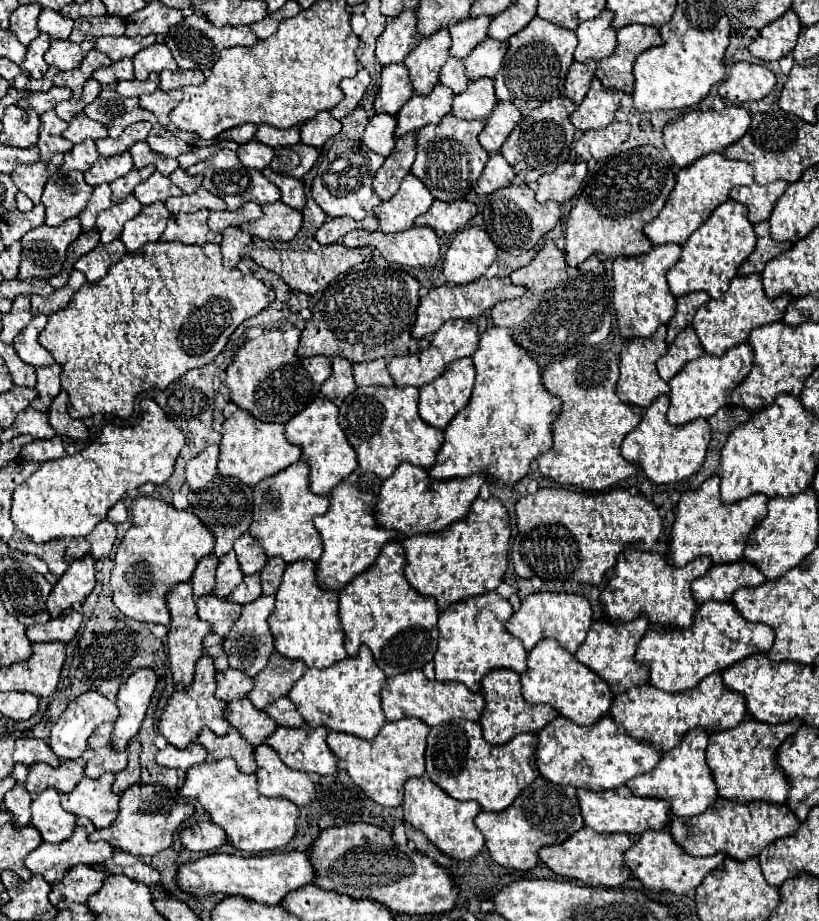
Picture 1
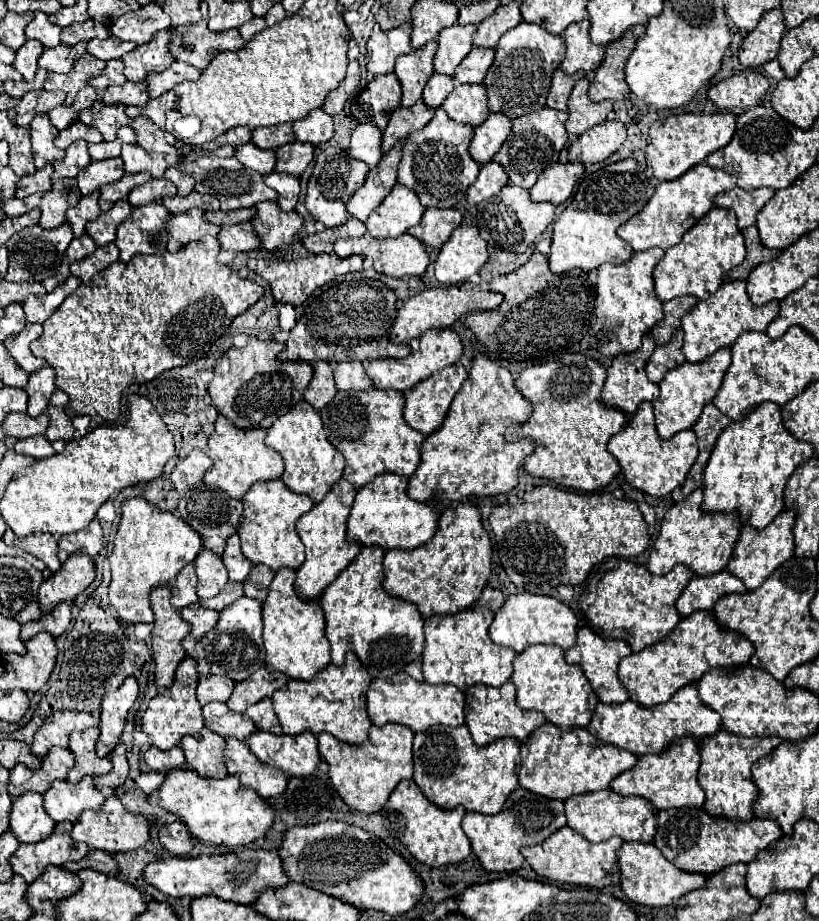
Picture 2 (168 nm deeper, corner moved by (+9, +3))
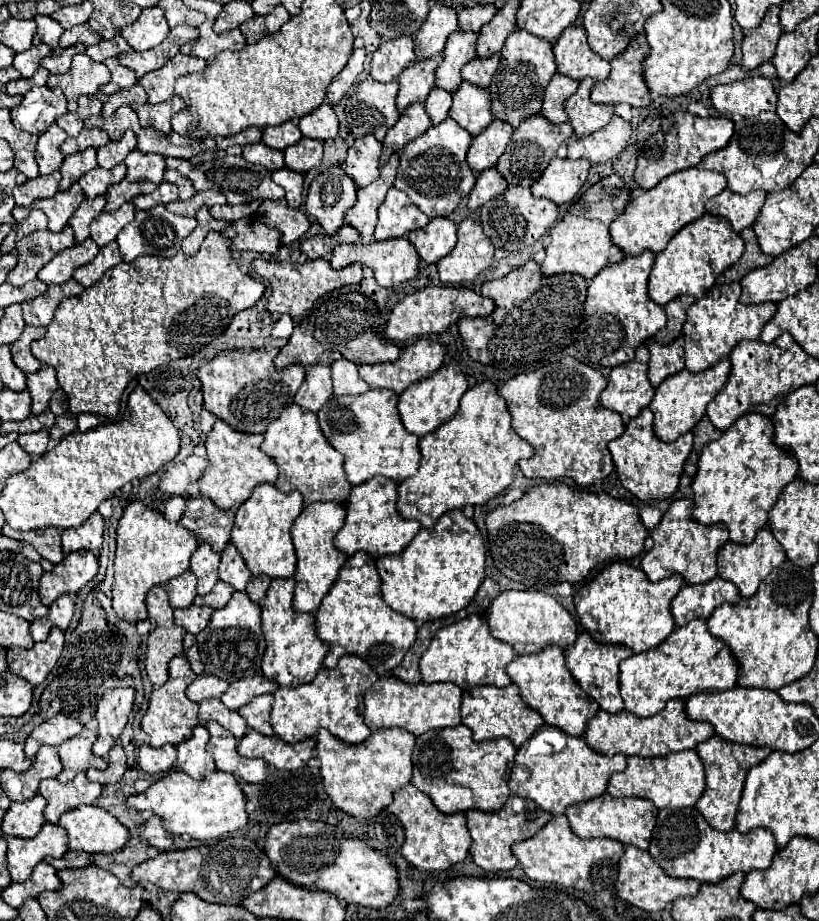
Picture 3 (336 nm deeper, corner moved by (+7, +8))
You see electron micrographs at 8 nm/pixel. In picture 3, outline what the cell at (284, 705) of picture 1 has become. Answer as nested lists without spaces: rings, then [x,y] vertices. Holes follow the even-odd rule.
[[[259,695],[245,707],[239,707],[237,713],[247,721],[247,727],[259,731],[261,735],[273,735],[273,729],[269,725],[269,711],[271,711],[271,695]]]

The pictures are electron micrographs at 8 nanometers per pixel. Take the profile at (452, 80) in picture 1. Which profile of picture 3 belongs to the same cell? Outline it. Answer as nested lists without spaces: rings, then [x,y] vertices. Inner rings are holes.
[[[435,87],[425,101],[425,111],[431,117],[431,123],[439,125],[441,121],[445,121],[449,117],[449,109],[451,109],[451,95]]]

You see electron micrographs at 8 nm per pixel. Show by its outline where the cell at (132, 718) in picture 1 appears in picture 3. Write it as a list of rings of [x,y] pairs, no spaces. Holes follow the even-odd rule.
[[[109,689],[101,697],[95,709],[95,719],[99,721],[99,737],[93,747],[95,757],[105,757],[109,749],[119,739],[127,717],[133,709],[135,689]]]

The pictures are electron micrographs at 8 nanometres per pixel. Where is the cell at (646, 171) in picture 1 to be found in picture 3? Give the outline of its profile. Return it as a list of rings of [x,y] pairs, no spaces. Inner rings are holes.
[[[609,175],[587,189],[577,203],[569,207],[565,217],[555,223],[551,229],[551,243],[547,245],[545,261],[541,265],[543,275],[557,275],[557,273],[575,273],[585,281],[593,279],[605,265],[619,263],[625,255],[619,247],[613,247],[609,239],[609,225],[623,213],[625,205],[629,203],[629,189],[617,175]]]

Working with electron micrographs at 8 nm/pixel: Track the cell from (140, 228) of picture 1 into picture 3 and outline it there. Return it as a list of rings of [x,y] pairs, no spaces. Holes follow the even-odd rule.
[[[157,205],[149,211],[137,211],[133,223],[129,223],[129,227],[121,229],[121,233],[117,235],[117,245],[119,245],[121,257],[125,263],[131,263],[135,257],[141,257],[141,255],[173,257],[181,251],[183,239],[195,229],[195,225],[197,225],[195,219],[173,215],[165,209],[165,205]]]

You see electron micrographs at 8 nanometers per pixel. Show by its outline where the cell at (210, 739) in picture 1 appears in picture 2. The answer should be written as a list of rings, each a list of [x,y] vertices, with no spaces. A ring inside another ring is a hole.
[[[203,728],[201,738],[185,736],[181,740],[181,748],[185,752],[185,760],[197,770],[201,776],[225,778],[225,738],[217,732]]]

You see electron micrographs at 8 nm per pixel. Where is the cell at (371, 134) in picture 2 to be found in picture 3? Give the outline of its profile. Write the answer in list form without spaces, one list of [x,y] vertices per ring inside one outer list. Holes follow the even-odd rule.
[[[367,135],[365,139],[353,143],[343,163],[343,171],[355,181],[357,189],[367,187],[377,177],[381,149],[383,145],[377,139],[373,139],[373,135]]]

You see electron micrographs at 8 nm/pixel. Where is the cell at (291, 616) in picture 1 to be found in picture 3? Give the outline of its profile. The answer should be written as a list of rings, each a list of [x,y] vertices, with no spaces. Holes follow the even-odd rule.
[[[273,579],[267,597],[261,601],[261,631],[267,643],[261,671],[265,679],[271,679],[281,687],[311,683],[329,651],[329,645],[321,643],[321,639],[315,635],[315,613],[293,611],[293,585],[293,579]]]

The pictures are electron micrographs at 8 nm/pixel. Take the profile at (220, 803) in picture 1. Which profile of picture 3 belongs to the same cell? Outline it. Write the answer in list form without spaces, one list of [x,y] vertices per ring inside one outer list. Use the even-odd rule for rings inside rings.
[[[169,771],[147,791],[131,795],[125,805],[129,809],[155,813],[171,835],[189,835],[199,841],[221,839],[233,831],[243,829],[247,823],[243,791],[237,779],[233,779],[233,775],[225,775],[223,771],[211,771],[201,781],[189,779],[189,775],[181,771]]]

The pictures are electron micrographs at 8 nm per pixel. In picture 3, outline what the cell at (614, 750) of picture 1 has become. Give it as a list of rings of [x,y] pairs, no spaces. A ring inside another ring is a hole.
[[[545,724],[517,749],[509,777],[509,791],[517,797],[529,797],[551,815],[565,815],[567,807],[603,795],[609,777],[623,771],[625,765],[625,755],[597,755],[583,739],[568,737],[561,729]]]

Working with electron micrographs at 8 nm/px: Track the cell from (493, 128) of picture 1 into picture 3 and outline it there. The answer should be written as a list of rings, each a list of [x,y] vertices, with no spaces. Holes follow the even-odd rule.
[[[493,119],[481,135],[473,137],[471,149],[467,153],[467,163],[471,171],[479,175],[481,171],[495,167],[499,157],[505,153],[511,135],[513,135],[513,129],[505,125],[505,121]]]

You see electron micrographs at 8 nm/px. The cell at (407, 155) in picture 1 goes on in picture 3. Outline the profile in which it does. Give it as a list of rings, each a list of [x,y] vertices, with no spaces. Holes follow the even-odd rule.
[[[391,155],[389,161],[381,167],[379,177],[357,191],[357,203],[345,213],[345,225],[357,229],[361,235],[361,243],[369,245],[373,241],[373,229],[377,225],[377,209],[385,199],[387,189],[395,181],[395,171],[397,171],[397,159],[399,155]]]

